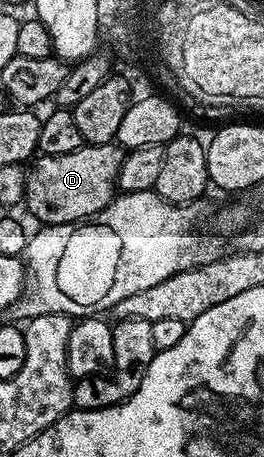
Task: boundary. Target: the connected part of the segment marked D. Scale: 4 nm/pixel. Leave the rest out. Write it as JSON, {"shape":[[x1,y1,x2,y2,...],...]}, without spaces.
{"shape":[[85,143,77,151,69,151,69,155,36,156,27,174,25,209,47,227,74,225,94,217,116,196,124,156,124,150,115,143]]}

